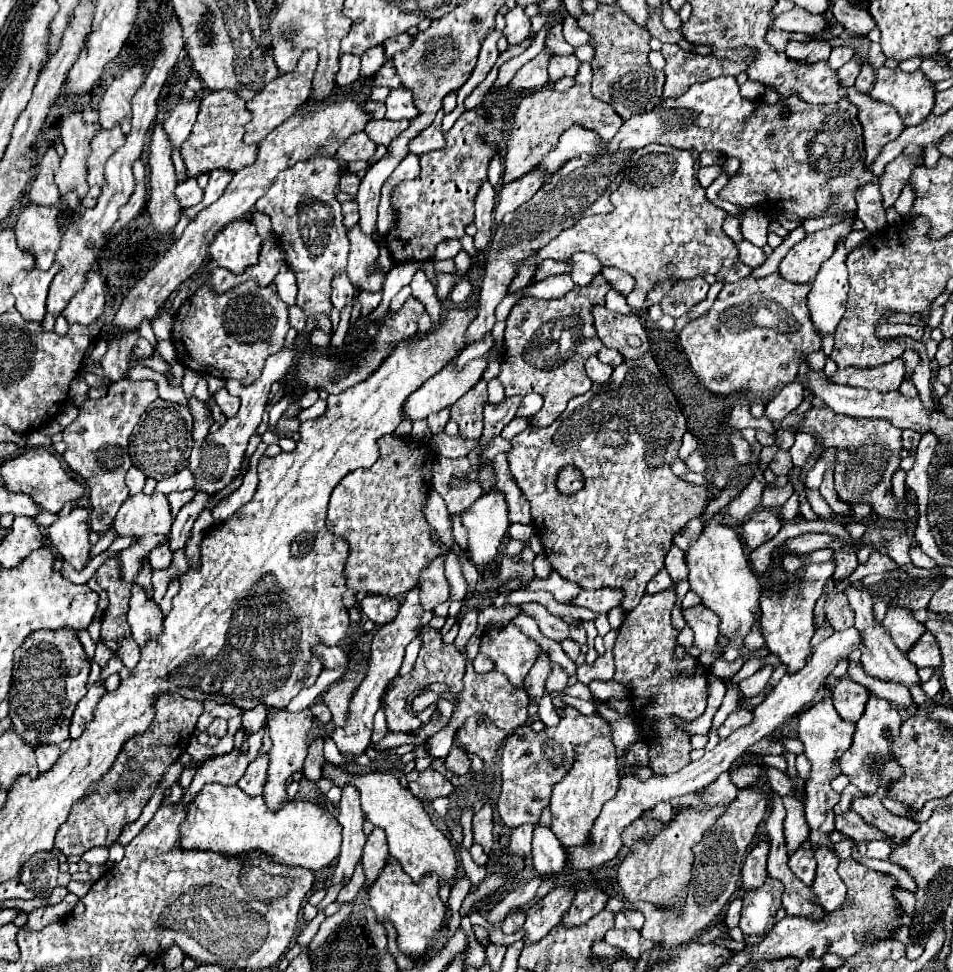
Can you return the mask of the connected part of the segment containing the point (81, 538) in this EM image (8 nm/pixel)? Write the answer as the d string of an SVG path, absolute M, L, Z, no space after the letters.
M73 508L69 516L57 518L57 522L49 528L49 540L55 552L81 572L91 560L89 510Z

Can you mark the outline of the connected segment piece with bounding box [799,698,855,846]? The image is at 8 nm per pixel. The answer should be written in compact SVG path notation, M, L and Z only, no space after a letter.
M825 698L817 704L811 704L805 712L801 712L799 716L799 740L805 746L805 756L811 762L811 774L809 780L805 782L805 792L807 792L807 802L805 802L805 818L807 824L811 828L809 840L813 844L827 844L833 846L827 838L829 832L835 830L833 822L835 822L835 814L833 814L833 806L839 802L839 794L833 792L831 778L835 778L841 770L839 764L835 764L839 760L839 756L851 746L851 738L855 732L855 724L853 722L845 722L837 710L833 708L833 700Z

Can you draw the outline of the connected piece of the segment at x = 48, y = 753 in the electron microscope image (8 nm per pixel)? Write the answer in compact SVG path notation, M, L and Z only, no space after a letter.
M41 746L35 750L37 754L37 764L39 764L39 772L45 774L51 770L51 766L57 762L57 758L61 756L59 746Z

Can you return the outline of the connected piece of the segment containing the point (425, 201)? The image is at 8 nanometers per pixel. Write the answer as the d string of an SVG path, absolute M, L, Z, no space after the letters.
M479 106L465 110L455 126L445 134L445 148L421 156L421 174L397 186L391 206L397 210L395 228L387 234L387 248L395 262L431 260L435 244L461 238L465 226L473 224L473 198L487 180L487 168L499 146L509 138L509 120L499 106Z

